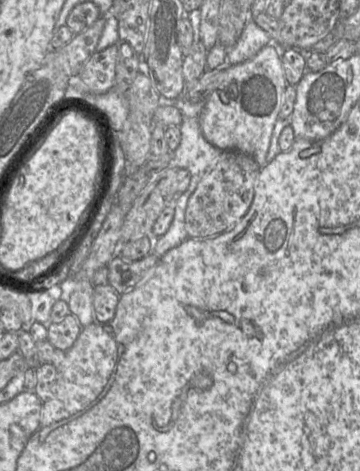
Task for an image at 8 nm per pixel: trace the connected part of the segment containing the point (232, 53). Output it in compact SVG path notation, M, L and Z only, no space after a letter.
M249 19L235 45L226 49L226 62L230 66L243 63L271 41L271 37Z

